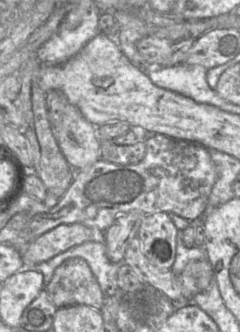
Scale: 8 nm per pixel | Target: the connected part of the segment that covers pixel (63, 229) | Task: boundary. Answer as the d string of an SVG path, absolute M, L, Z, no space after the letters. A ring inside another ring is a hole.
M80 223L61 224L38 236L25 248L18 248L24 267L35 266L88 241L103 241L104 232Z

